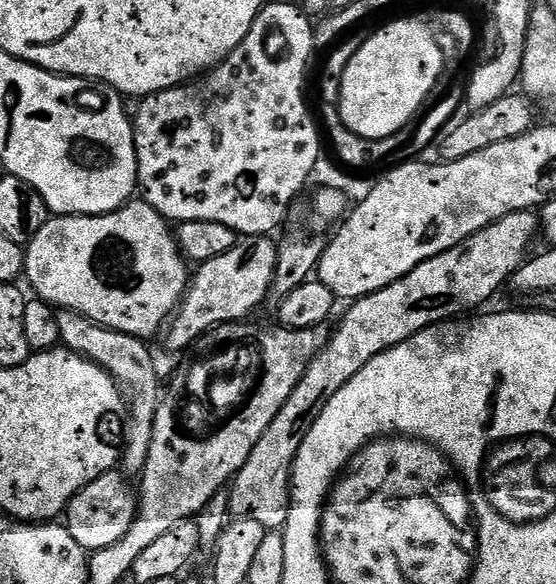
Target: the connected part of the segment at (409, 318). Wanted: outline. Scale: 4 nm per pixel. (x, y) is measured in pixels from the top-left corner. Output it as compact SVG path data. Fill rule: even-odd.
M521 210L509 214L468 236L448 252L424 260L400 280L351 301L350 311L339 320L338 327L333 327L328 344L312 360L300 384L292 388L292 396L288 396L284 408L276 412L276 420L268 424L268 432L264 432L256 448L252 448L248 464L240 468L230 483L231 515L238 520L254 520L267 532L281 531L281 526L292 515L290 477L296 452L300 452L304 436L318 424L324 404L328 404L328 400L332 400L332 396L336 396L336 392L340 392L340 388L344 388L344 384L348 384L368 360L380 356L380 352L408 340L424 328L435 326L437 322L454 320L467 312L477 311L474 310L477 306L484 305L505 282L507 285L511 281L528 257L526 249L539 234L537 213Z

